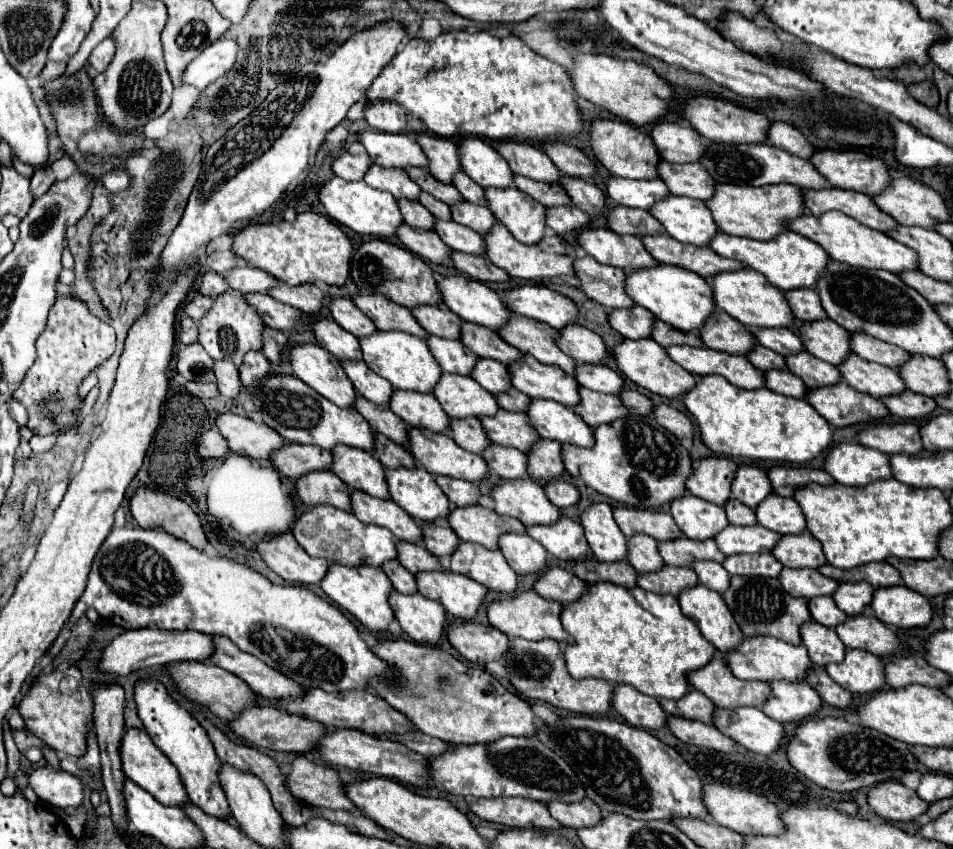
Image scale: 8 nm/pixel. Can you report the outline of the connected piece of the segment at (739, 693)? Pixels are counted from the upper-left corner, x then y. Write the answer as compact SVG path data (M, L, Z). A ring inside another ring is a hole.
M715 656L705 668L687 674L689 684L703 692L719 708L739 708L739 706L757 706L767 700L769 684L757 680L737 680L729 674L725 662Z

